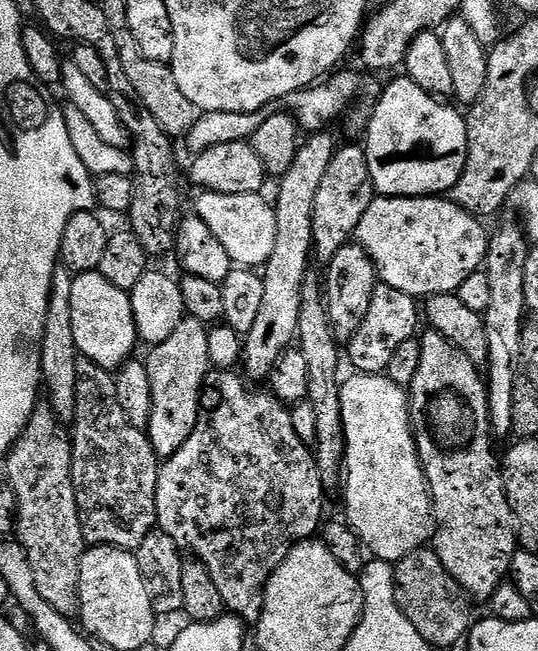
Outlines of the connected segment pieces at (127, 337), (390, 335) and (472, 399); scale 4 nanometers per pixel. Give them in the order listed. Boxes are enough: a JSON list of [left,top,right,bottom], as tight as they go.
[[66,270,138,369],[346,283,422,374],[407,330,518,601]]

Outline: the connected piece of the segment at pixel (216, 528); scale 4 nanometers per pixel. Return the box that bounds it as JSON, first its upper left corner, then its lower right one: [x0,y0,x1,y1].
[156,370,326,622]

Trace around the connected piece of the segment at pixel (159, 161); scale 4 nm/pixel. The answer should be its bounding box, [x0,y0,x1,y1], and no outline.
[111,91,181,254]

